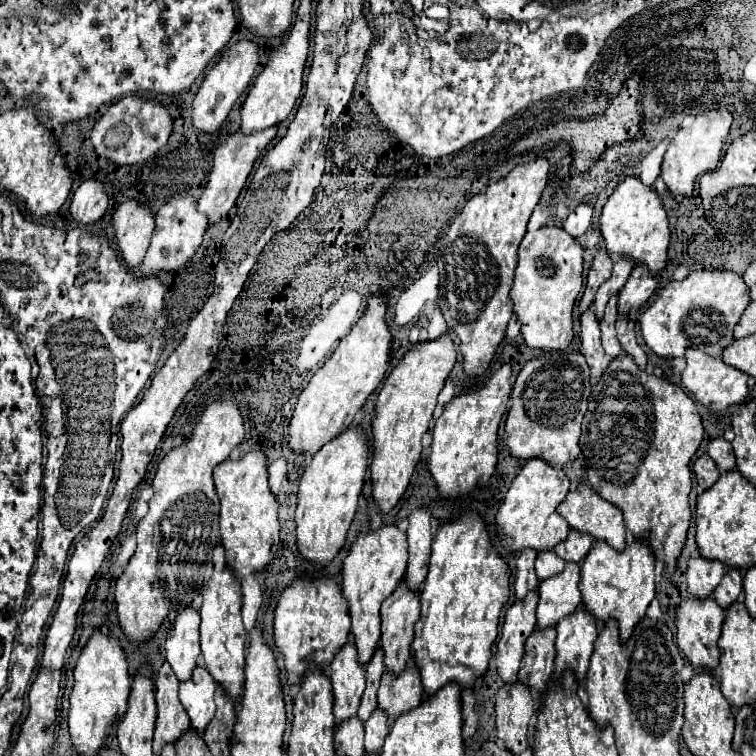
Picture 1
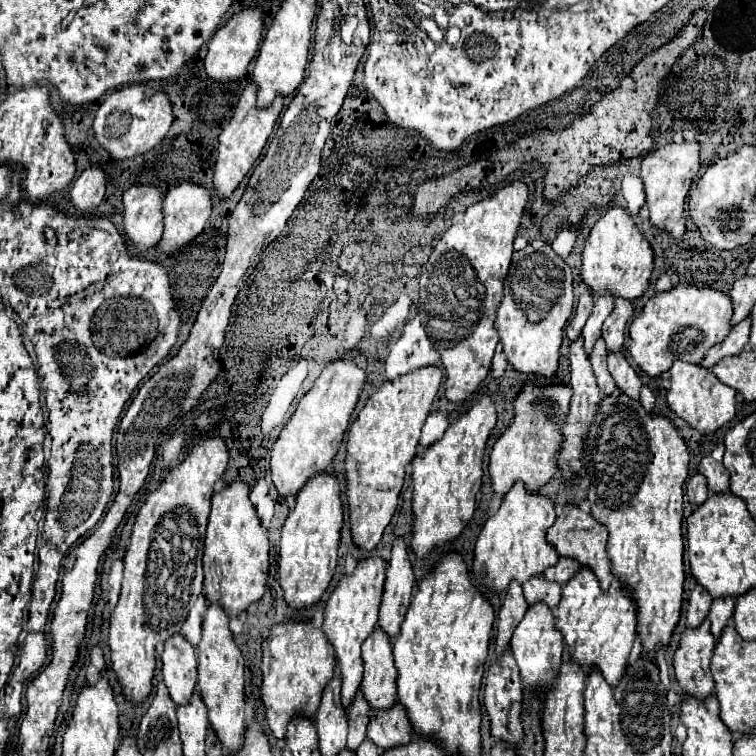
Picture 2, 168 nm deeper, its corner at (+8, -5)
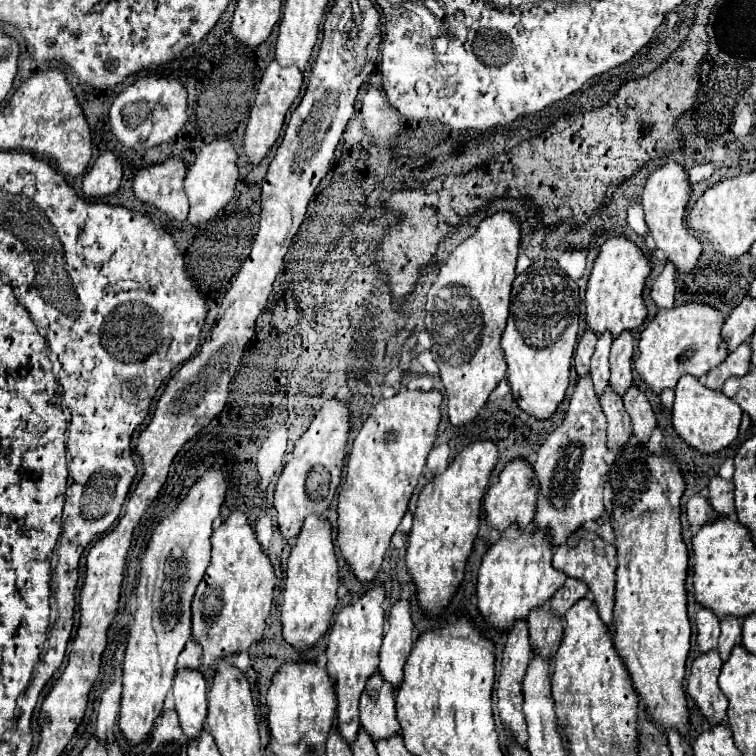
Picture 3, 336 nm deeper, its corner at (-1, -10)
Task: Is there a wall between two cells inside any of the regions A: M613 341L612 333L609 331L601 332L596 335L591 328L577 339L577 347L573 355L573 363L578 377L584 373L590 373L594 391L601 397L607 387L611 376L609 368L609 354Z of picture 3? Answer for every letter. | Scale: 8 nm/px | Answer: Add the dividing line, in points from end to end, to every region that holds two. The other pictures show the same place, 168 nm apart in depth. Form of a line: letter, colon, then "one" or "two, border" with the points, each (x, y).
A: two, border (597, 335), (593, 352), (590, 356), (589, 372)

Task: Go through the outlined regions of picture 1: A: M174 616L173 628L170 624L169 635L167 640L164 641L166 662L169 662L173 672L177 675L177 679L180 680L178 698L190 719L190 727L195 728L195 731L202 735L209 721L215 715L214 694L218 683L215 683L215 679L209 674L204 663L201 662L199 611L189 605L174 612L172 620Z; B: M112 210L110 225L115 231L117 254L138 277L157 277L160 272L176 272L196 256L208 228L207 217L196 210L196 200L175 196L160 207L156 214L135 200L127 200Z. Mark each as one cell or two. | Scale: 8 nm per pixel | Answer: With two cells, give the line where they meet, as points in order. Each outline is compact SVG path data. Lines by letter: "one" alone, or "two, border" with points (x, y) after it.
A: two, border (200, 662), (186, 679), (180, 681)
B: two, border (155, 214), (153, 216), (154, 228), (150, 240), (136, 270)

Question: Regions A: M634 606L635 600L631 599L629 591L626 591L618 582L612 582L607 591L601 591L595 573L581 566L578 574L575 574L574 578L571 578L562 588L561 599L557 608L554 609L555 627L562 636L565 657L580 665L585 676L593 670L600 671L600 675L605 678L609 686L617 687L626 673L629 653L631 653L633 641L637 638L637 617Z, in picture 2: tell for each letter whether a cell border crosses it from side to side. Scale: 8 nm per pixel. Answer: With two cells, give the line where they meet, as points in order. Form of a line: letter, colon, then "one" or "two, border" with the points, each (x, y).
A: one

